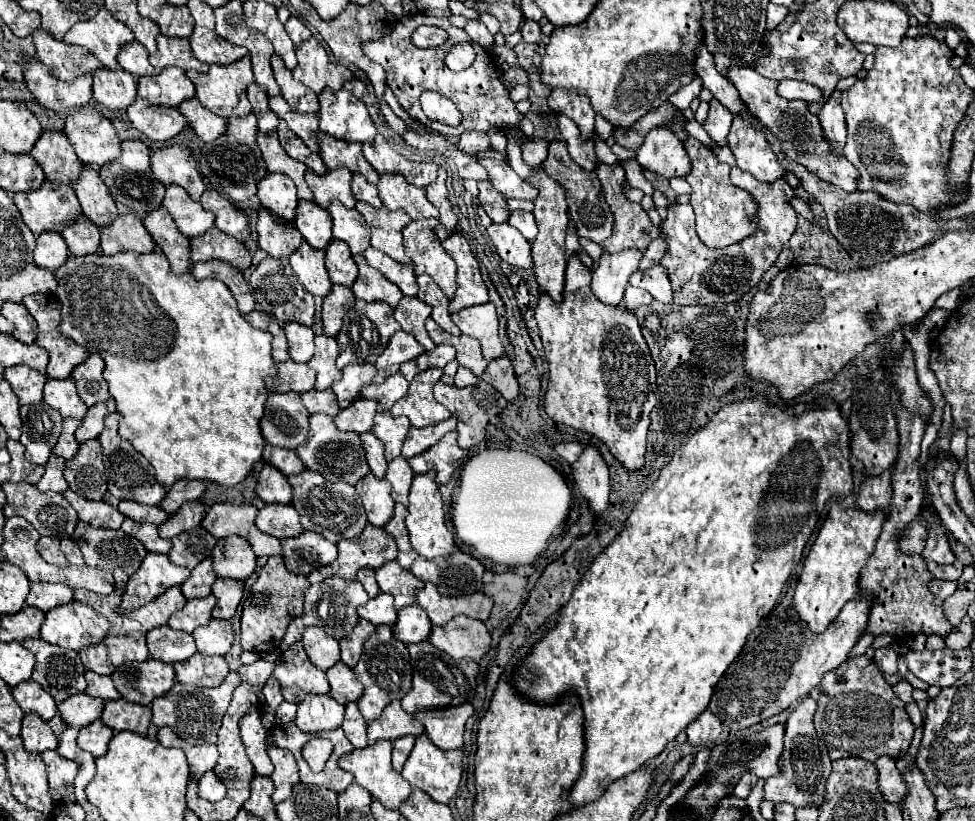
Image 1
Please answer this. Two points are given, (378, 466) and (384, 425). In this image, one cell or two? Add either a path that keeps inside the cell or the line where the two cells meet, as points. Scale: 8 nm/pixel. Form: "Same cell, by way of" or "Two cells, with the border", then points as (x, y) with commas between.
Two cells, with the border (372, 431), (382, 441), (382, 444), (384, 445), (384, 454), (388, 462)

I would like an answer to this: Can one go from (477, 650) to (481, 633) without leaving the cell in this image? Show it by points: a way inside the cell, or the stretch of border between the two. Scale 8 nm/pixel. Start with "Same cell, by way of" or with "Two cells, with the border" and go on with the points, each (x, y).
Same cell, by way of (479, 642)

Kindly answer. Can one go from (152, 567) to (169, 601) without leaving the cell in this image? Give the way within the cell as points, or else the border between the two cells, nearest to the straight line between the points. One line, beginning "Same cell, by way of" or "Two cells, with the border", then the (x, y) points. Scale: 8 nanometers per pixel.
Two cells, with the border (123, 594), (122, 603), (119, 607), (120, 612), (138, 609), (150, 603), (159, 595), (162, 595), (167, 589), (180, 586)

